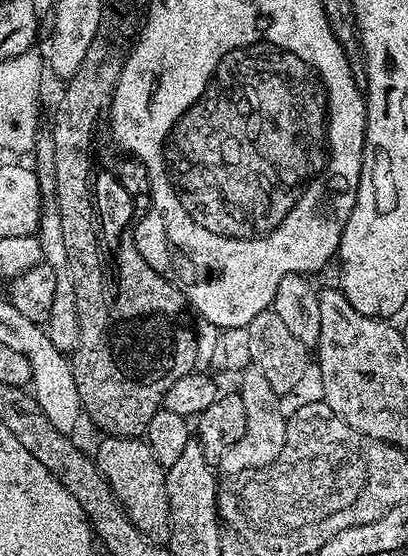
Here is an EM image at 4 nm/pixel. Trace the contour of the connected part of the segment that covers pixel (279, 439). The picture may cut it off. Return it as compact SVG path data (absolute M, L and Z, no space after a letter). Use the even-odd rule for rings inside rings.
M250 365L242 371L237 393L241 396L241 400L245 404L245 436L241 436L241 440L237 440L237 444L233 444L233 448L229 448L229 452L225 452L225 456L219 459L217 466L220 471L224 470L224 475L234 476L243 474L246 470L259 470L262 466L273 464L273 460L277 460L277 456L281 456L281 452L285 448L285 432L287 431L288 417L281 412L281 404L279 403L279 395L273 390L272 385L265 380L265 376L260 374L258 367Z

